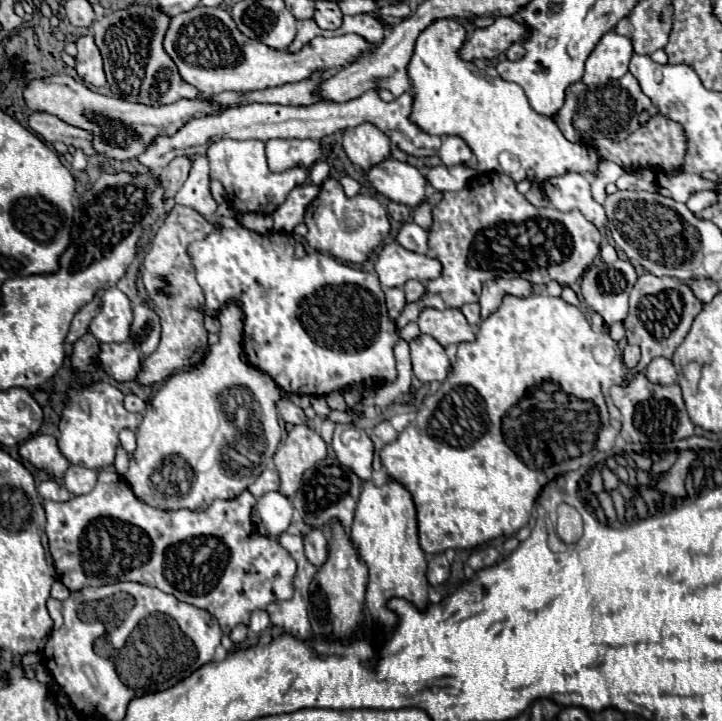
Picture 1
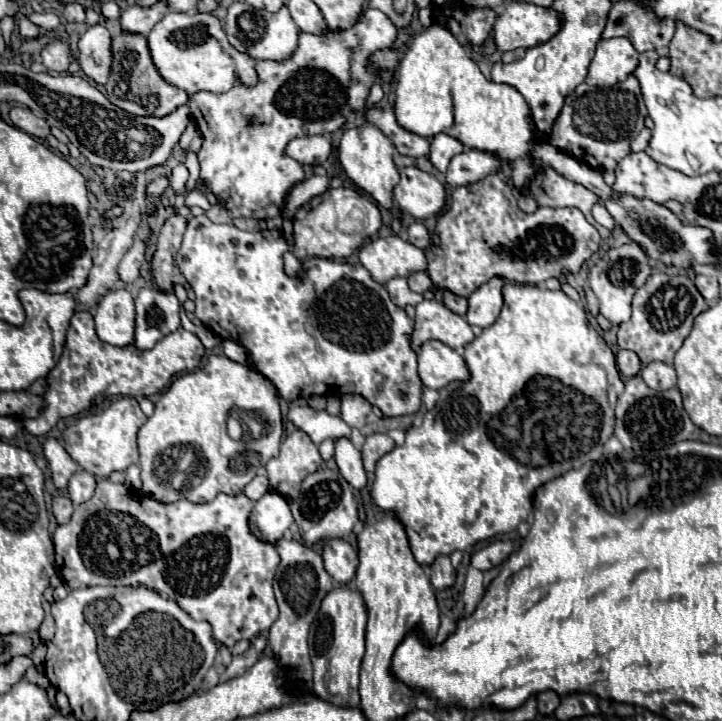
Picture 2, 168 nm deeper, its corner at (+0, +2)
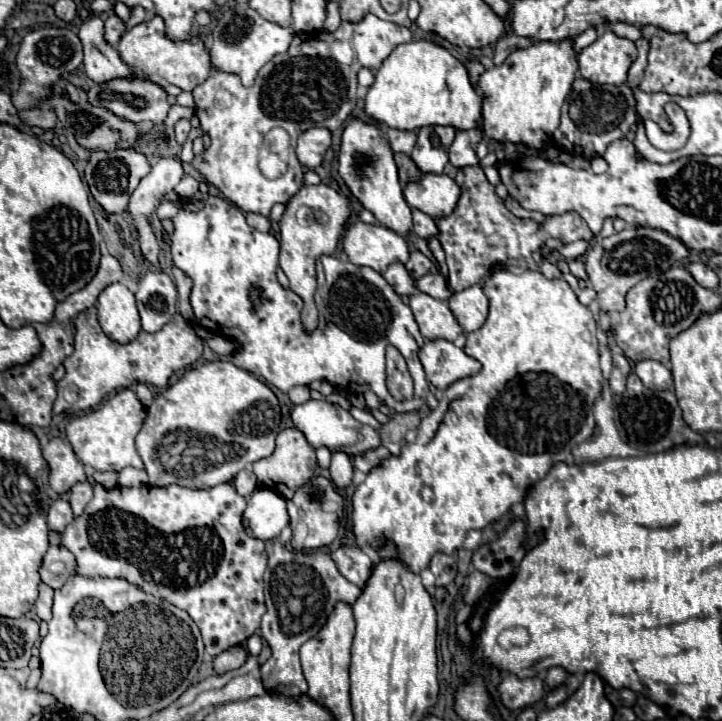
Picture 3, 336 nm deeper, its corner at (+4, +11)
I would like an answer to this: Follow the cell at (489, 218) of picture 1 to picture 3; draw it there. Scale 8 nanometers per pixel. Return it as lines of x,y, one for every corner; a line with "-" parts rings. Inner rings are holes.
481,166
459,168
455,182
461,188
455,210
449,216
435,218
435,226
439,228
437,238
447,256
449,286
453,292
479,284
481,276
489,274
493,268
523,266
529,270
539,270
541,260
545,260
561,244
593,238
587,222
577,212
547,216
541,224
533,222
531,218
513,216
505,208
505,202
495,194
495,188
489,184

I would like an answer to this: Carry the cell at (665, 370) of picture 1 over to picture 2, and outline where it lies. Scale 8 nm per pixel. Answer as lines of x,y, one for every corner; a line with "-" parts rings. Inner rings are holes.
653,361
653,363
645,365
641,369
641,377
651,389
657,389
657,391
673,389
677,385
675,369
669,367
669,365
663,365
661,361

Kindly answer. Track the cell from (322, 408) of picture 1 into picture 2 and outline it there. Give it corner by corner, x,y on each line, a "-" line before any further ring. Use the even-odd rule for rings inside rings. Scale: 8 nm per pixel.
347,439
335,441
335,461
337,461
337,467
339,467
341,475
343,475
343,479
351,487
355,487
355,489
365,487
367,477
365,477
361,453
353,447
351,441
347,441

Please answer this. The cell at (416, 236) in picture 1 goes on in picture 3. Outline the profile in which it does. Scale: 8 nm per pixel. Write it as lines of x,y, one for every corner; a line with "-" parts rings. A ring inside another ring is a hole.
413,210
413,232
421,238
429,238
437,234
437,226
431,216
423,214
421,210

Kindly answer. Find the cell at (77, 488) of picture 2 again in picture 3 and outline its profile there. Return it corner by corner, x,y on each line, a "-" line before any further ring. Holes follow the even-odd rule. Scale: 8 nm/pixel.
79,482
69,490
69,502
73,508
73,514
79,516
83,512
83,508
89,504
89,500
93,498
93,488
89,482

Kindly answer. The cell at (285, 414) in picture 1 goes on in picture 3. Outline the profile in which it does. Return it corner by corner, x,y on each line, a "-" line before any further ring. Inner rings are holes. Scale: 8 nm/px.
307,400
305,404
293,406
291,418
293,418
293,424
305,434
305,438
309,440
309,444
313,448
327,446
331,452
335,452
335,450
345,450
345,448
361,442
361,452
365,452
367,448
379,444
379,436
373,428
363,426
347,410
343,410
341,406
331,404
327,400

